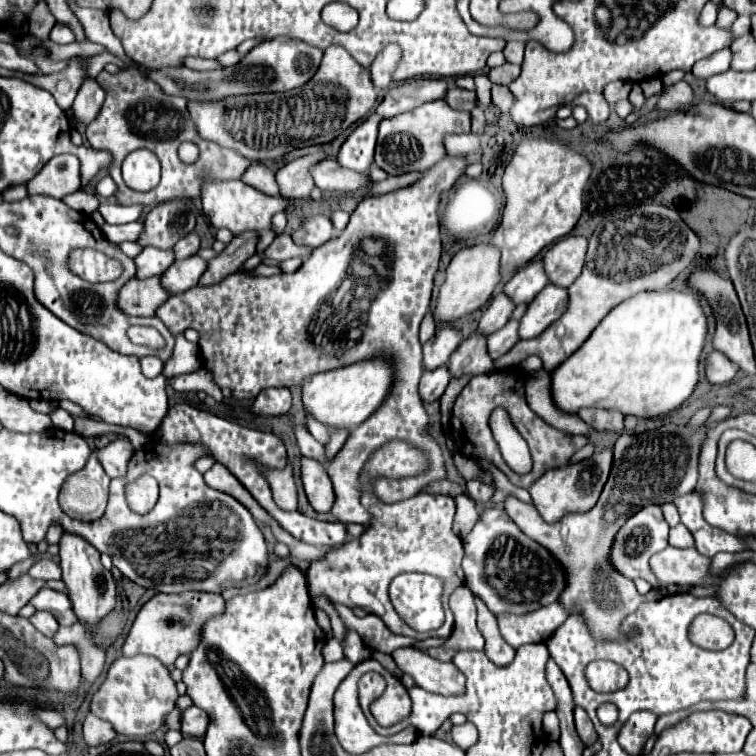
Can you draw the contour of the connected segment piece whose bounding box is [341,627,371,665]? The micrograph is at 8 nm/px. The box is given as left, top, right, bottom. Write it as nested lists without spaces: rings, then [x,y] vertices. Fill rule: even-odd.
[[[347,627],[347,633],[345,633],[341,645],[343,645],[345,657],[347,657],[351,663],[355,663],[355,665],[371,657],[371,649],[361,641],[361,637],[357,635],[357,631],[353,631],[353,629],[349,629],[349,627]]]

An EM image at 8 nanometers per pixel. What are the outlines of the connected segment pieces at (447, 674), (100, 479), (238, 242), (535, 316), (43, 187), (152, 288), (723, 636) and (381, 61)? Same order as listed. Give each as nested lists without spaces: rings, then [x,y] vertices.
[[[403,647],[391,653],[397,667],[411,675],[415,685],[439,695],[463,695],[465,693],[465,677],[461,685],[461,671],[452,662],[433,659],[427,652],[417,647]]]
[[[95,453],[87,465],[69,475],[59,493],[59,505],[71,519],[93,521],[105,513],[109,499],[109,477],[105,475]]]
[[[245,231],[241,235],[235,235],[233,241],[225,247],[225,251],[221,251],[219,257],[209,261],[209,267],[201,275],[199,283],[201,285],[213,285],[213,283],[219,283],[223,277],[239,271],[241,265],[245,263],[245,259],[255,255],[257,243],[259,243],[259,233]]]
[[[549,283],[545,291],[541,291],[531,303],[527,313],[521,319],[521,339],[531,339],[541,335],[549,323],[555,323],[563,313],[565,307],[569,307],[569,293],[565,287],[557,287]]]
[[[72,154],[56,155],[39,171],[35,179],[27,183],[29,195],[49,195],[63,199],[69,193],[81,189],[81,163]]]
[[[161,275],[149,279],[131,279],[119,291],[119,307],[127,315],[137,317],[153,317],[157,307],[161,307],[167,299],[169,293],[161,283]]]
[[[699,615],[689,627],[689,639],[703,649],[725,649],[733,643],[733,629],[719,617]]]
[[[389,43],[383,51],[379,51],[377,59],[370,67],[371,79],[375,87],[385,89],[393,83],[393,71],[397,69],[399,61],[401,61],[401,47],[397,47],[397,43]]]

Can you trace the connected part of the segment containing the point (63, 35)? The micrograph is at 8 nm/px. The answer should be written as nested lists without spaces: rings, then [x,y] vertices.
[[[57,23],[51,31],[51,41],[53,43],[71,43],[71,33],[73,33],[73,29],[69,25]]]

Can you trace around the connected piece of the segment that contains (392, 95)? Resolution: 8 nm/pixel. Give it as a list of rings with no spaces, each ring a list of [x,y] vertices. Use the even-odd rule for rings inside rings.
[[[413,79],[405,81],[405,85],[387,91],[385,99],[377,105],[375,113],[381,117],[393,117],[405,111],[413,111],[415,107],[443,99],[447,91],[447,81],[443,79]]]

